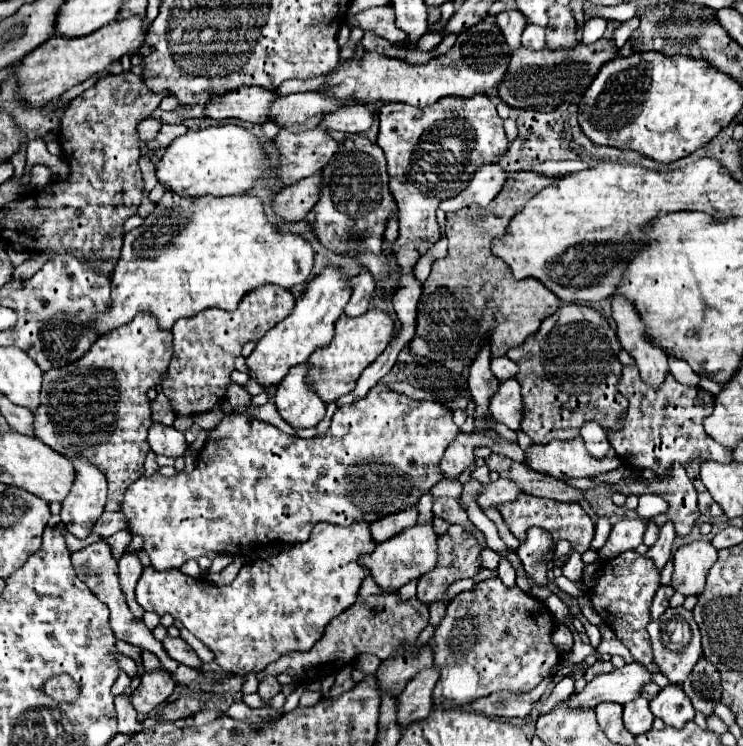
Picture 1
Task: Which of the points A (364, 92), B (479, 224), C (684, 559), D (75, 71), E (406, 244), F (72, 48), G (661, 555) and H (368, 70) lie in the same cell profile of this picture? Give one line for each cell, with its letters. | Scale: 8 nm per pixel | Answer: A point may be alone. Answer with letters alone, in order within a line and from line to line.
A H
B
C
D F
E
G

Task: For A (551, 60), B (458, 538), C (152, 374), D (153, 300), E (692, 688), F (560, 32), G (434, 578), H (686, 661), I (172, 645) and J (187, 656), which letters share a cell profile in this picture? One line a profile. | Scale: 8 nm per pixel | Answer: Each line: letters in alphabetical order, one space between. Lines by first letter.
A
B G
C
D
E
F
H
I J

